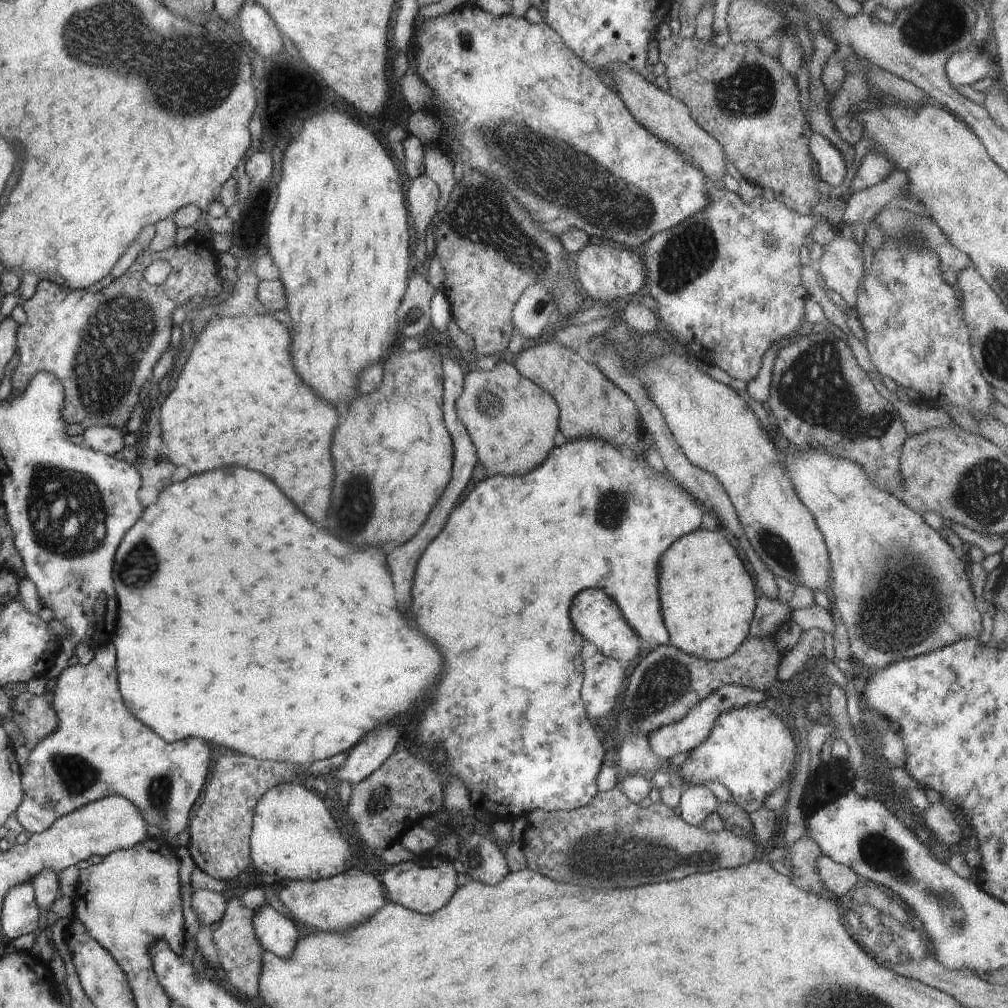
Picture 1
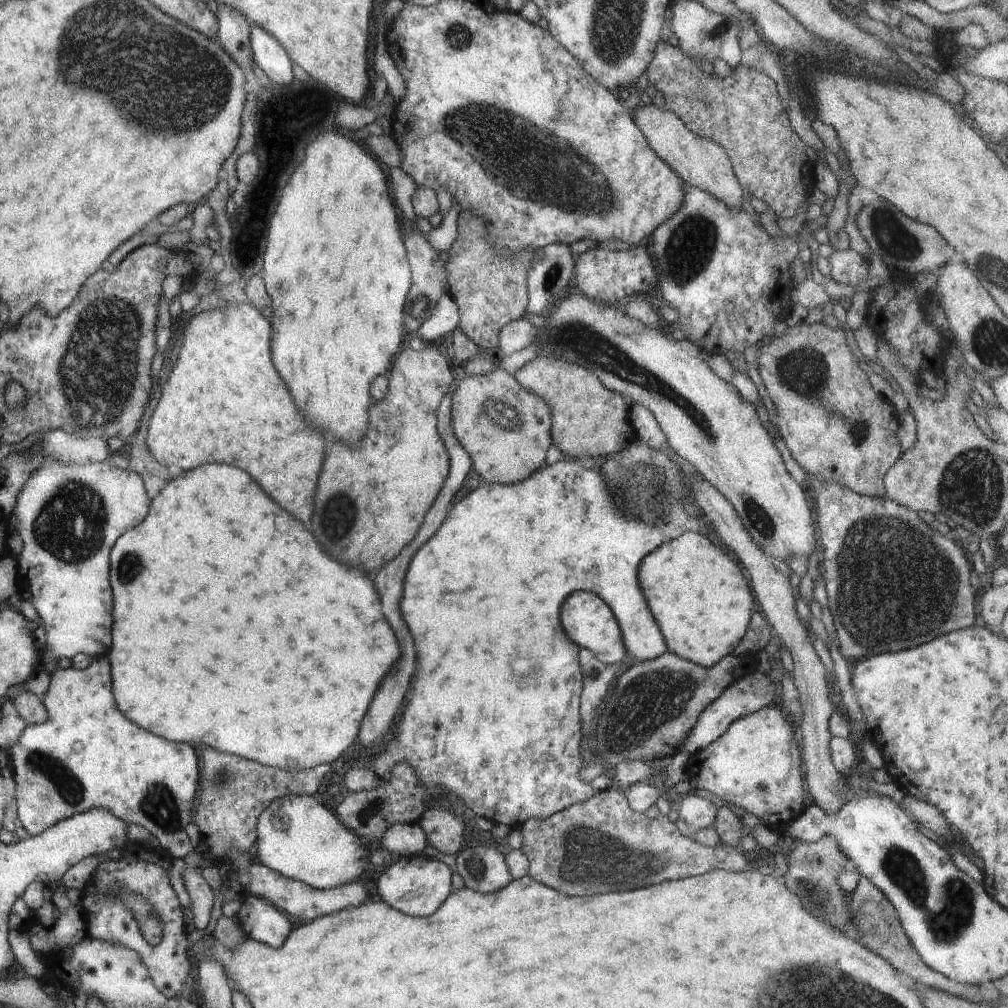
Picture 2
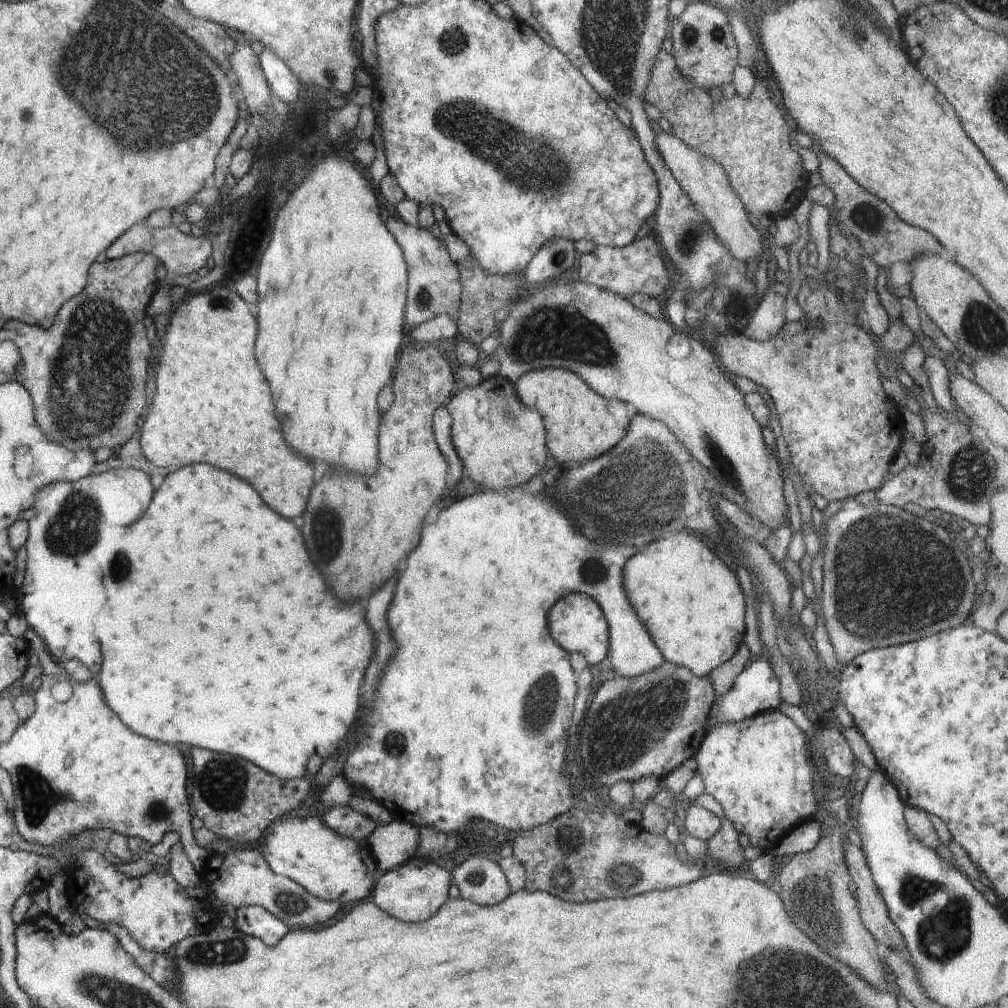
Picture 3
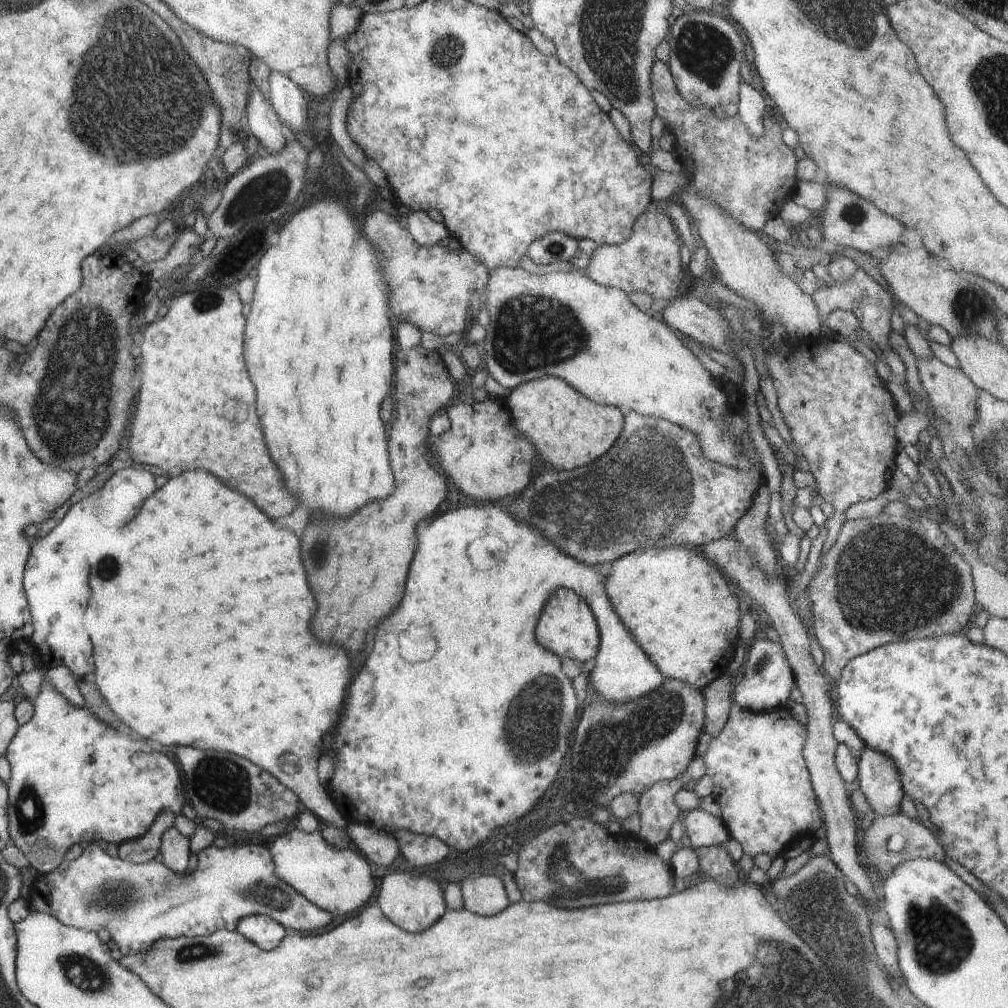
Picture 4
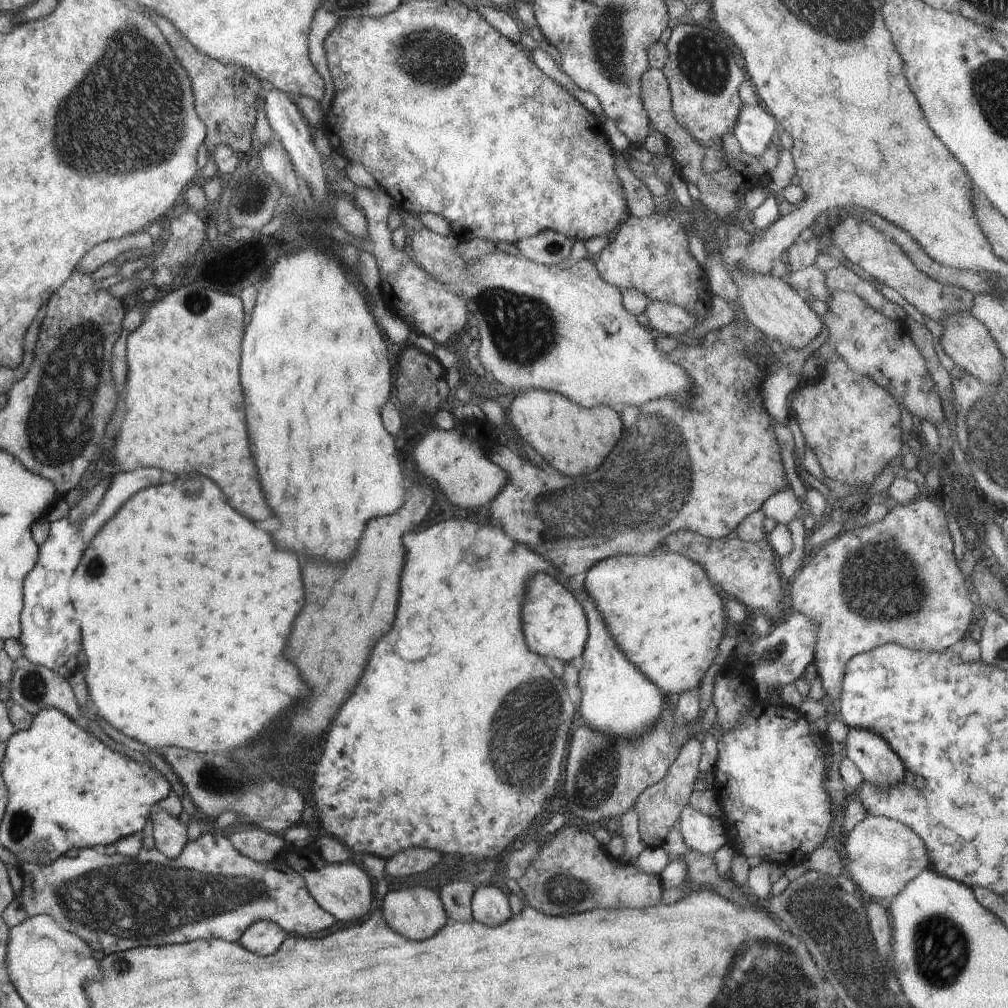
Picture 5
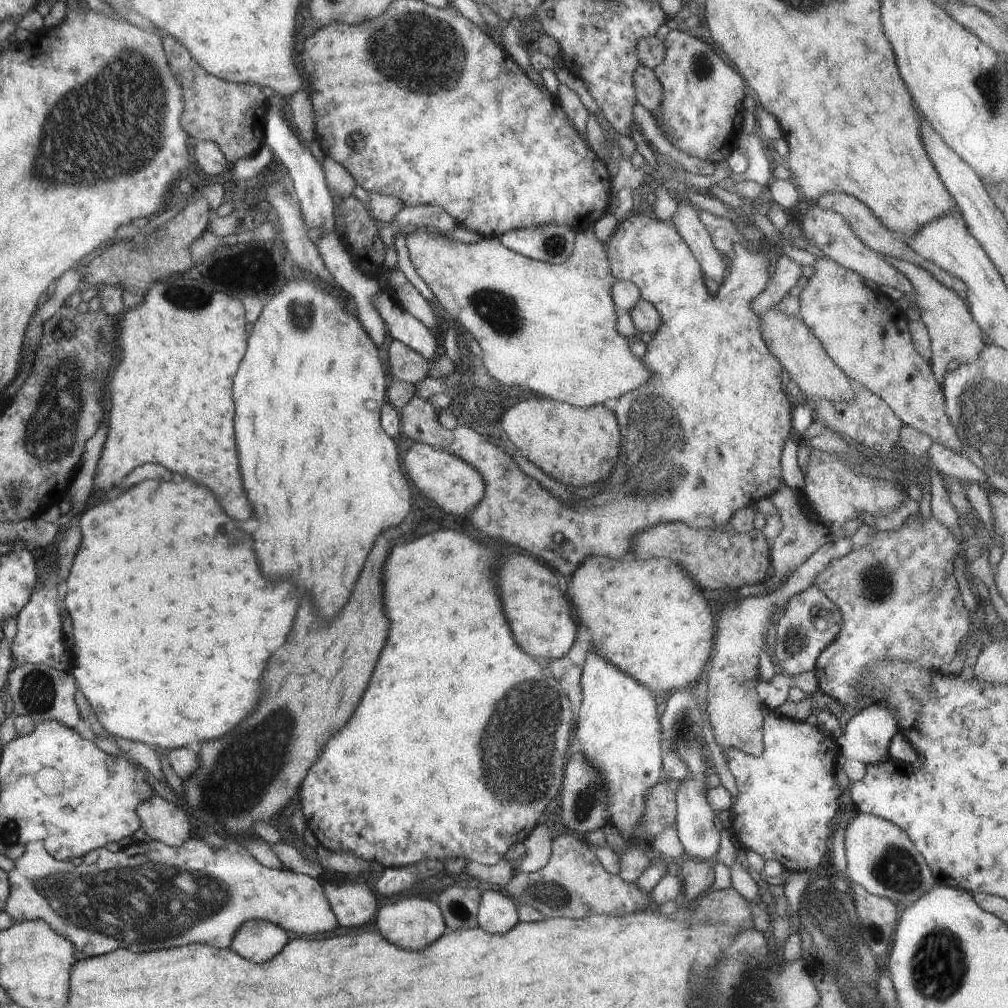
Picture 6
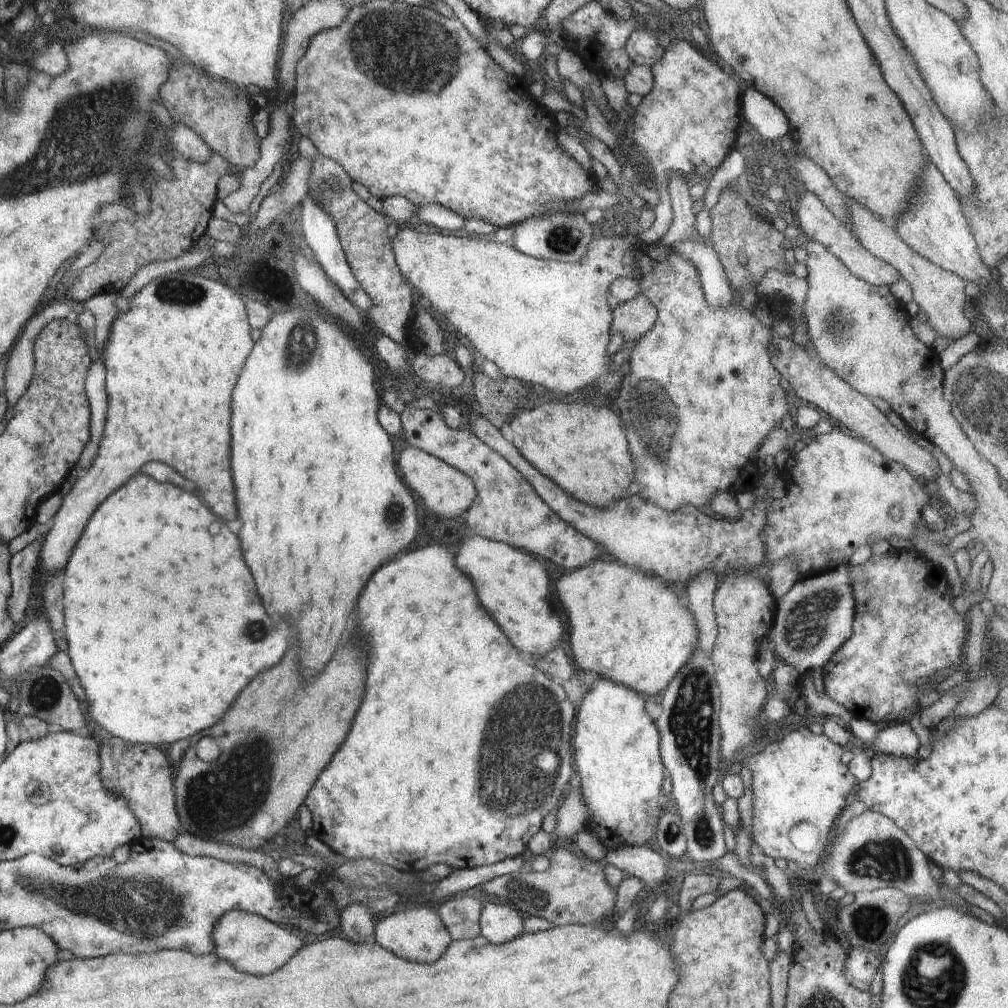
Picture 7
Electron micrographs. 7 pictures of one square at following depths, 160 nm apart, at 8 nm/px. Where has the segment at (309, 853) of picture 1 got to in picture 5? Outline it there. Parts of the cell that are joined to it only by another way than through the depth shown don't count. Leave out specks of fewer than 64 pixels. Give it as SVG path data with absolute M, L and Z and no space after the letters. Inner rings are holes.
M288 849L284 856L287 863L304 879L309 893L316 902L336 920L356 922L370 912L374 892L372 892L372 882L362 865L354 864L352 861L329 865L323 858L318 858L314 854L308 854L306 858L302 854L297 854L294 849Z

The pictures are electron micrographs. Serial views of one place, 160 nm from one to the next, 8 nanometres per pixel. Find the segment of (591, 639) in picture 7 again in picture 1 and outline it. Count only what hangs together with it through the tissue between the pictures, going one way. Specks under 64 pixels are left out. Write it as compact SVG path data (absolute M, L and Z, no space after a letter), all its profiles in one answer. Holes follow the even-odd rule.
M700 528L676 539L659 558L658 578L660 612L672 645L707 661L722 660L740 648L749 635L749 624L754 616L756 586L723 530Z

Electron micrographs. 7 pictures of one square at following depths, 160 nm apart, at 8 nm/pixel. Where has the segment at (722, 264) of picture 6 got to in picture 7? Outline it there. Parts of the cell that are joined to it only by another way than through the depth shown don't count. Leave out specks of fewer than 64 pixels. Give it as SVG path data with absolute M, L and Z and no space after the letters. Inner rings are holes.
M680 172L669 174L669 198L674 218L670 230L660 239L669 247L679 240L699 239L694 226L697 207L690 197L689 188L687 179Z

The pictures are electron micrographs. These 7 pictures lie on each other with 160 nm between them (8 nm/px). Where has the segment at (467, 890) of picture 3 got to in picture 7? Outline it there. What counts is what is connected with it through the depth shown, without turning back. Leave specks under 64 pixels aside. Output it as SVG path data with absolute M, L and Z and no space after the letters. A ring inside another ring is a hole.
M485 904L479 925L481 935L495 945L524 934L523 916L510 906Z

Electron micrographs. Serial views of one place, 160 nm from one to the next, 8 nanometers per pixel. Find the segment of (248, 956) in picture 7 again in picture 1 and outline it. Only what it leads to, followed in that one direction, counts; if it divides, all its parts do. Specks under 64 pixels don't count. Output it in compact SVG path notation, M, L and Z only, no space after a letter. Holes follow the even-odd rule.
M266 904L254 910L252 926L264 950L280 958L288 958L300 938L294 922Z

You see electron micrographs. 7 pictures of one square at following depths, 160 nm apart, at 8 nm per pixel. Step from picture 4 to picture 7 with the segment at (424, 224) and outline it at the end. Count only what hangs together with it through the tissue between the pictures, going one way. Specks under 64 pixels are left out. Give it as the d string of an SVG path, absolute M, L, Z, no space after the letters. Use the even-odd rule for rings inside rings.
M412 225L401 226L391 240L391 249L395 256L395 263L401 272L404 280L408 282L416 295L422 295L430 304L444 314L448 320L479 350L486 359L492 360L507 378L513 378L522 381L538 390L548 391L555 398L574 394L584 388L596 388L603 394L615 395L621 385L621 380L627 374L628 363L625 363L618 371L612 371L612 357L606 354L611 334L611 324L613 321L613 312L610 310L606 293L609 291L610 283L615 278L626 277L630 275L635 268L634 249L637 242L637 235L626 234L625 236L600 234L598 228L593 234L593 242L589 245L587 253L580 262L575 263L557 263L544 259L529 257L521 253L516 247L504 243L488 242L476 238L463 238L444 236L439 233L417 232Z

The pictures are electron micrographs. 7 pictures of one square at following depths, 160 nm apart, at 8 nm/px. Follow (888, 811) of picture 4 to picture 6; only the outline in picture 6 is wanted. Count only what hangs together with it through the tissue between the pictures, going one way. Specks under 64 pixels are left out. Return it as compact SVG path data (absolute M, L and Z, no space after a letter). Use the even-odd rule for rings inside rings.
M882 701L869 705L854 716L850 717L843 733L835 741L835 746L839 747L840 760L852 759L866 766L878 764L890 758L889 746L892 737L899 731L899 724L896 715L889 706Z

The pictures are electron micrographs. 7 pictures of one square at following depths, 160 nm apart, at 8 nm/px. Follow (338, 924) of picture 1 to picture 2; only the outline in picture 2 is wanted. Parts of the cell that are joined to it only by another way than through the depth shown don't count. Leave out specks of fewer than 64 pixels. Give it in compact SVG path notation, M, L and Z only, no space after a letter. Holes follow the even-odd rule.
M253 864L238 871L238 884L244 886L244 891L253 897L270 900L279 911L287 916L313 921L314 919L340 912L348 907L357 907L364 902L369 902L366 888L357 880L353 883L333 889L320 890L312 888L300 881L282 876L279 872L268 868L265 864Z

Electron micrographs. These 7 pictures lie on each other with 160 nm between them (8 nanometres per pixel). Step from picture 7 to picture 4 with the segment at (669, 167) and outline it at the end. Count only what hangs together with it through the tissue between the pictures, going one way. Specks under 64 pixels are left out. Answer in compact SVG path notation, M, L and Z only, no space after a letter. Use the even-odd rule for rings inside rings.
M692 9L676 18L669 28L668 68L680 96L692 106L703 106L709 109L728 104L736 104L739 99L740 66L747 56L745 42L740 39L734 26L718 16L714 11L698 11Z

